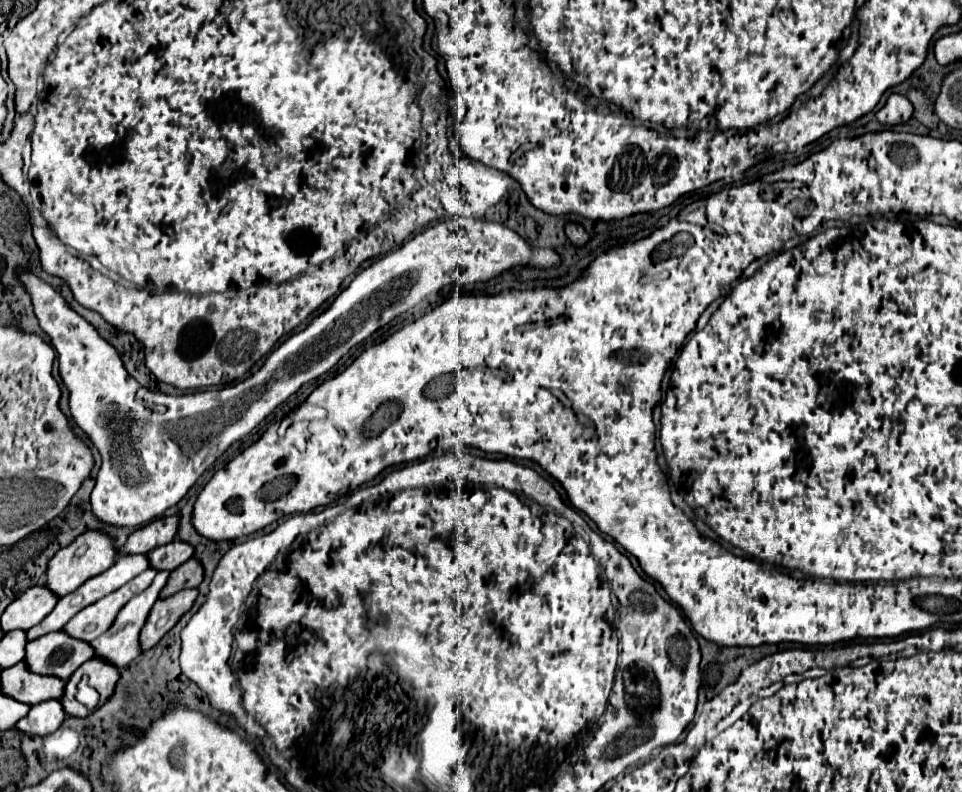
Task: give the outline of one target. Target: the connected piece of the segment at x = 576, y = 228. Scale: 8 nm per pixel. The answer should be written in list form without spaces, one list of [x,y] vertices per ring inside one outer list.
[[[568,224],[568,226],[566,226],[566,236],[568,236],[568,240],[570,240],[574,246],[578,246],[578,248],[586,246],[588,240],[590,240],[588,232],[586,232],[580,224]]]

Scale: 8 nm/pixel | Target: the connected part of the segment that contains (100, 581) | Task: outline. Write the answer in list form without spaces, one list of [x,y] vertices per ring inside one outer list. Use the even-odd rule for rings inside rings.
[[[134,554],[134,556],[118,556],[116,558],[116,562],[112,564],[112,568],[108,568],[106,572],[102,572],[102,574],[98,574],[96,578],[90,578],[88,582],[84,582],[78,590],[74,590],[74,592],[70,592],[68,596],[64,596],[64,598],[60,598],[58,600],[58,604],[54,606],[54,610],[40,622],[40,624],[36,624],[36,626],[32,626],[28,632],[26,632],[26,638],[28,640],[36,640],[38,636],[44,636],[46,632],[56,632],[56,630],[62,630],[64,628],[64,624],[76,614],[76,612],[80,612],[82,608],[86,608],[86,606],[90,606],[90,604],[94,604],[94,602],[98,602],[100,598],[104,598],[104,596],[108,596],[108,594],[112,594],[114,590],[118,590],[118,588],[122,588],[126,582],[130,582],[134,576],[138,576],[140,572],[144,572],[148,568],[148,560],[146,560],[146,556],[144,554]]]

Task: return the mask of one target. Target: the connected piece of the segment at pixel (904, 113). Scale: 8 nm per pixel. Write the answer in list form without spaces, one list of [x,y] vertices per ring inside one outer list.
[[[890,94],[886,106],[880,112],[876,112],[878,122],[884,126],[904,124],[910,120],[910,116],[912,116],[912,104],[908,102],[906,96],[900,94]]]

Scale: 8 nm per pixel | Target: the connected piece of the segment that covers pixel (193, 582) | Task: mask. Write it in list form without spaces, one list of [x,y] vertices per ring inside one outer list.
[[[190,558],[180,568],[170,572],[168,584],[162,588],[160,598],[168,598],[168,596],[172,596],[180,590],[186,590],[186,588],[198,588],[202,582],[202,576],[204,576],[202,564],[196,558]]]

